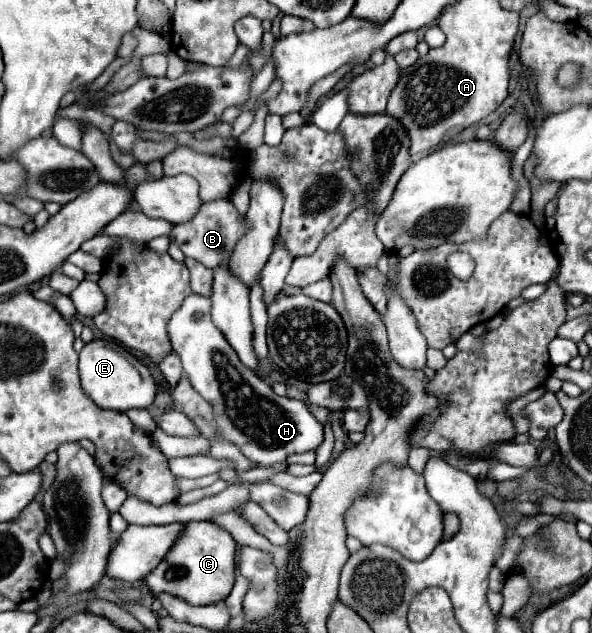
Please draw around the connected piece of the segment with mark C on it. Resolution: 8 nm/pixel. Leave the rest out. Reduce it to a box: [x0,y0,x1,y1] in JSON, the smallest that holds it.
[145,522,237,606]

